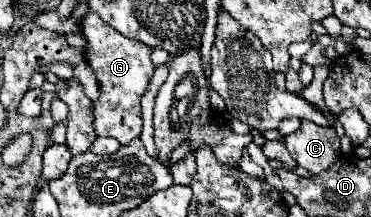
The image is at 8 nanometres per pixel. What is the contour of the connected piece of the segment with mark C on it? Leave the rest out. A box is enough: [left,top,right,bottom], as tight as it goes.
[286,119,340,175]

